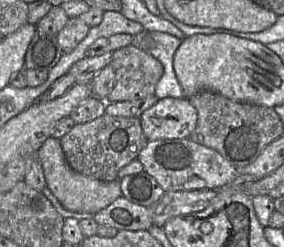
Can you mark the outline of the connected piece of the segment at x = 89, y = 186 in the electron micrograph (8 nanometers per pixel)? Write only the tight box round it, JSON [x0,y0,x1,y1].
[37,137,122,214]

